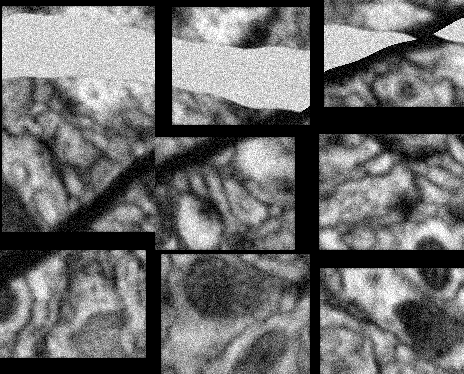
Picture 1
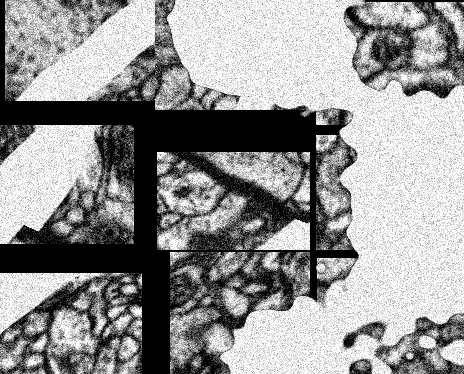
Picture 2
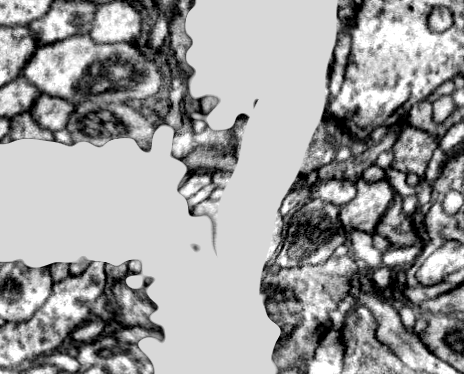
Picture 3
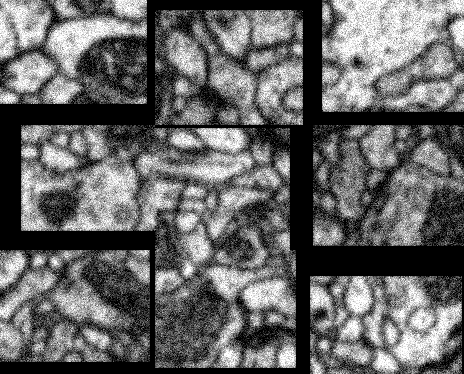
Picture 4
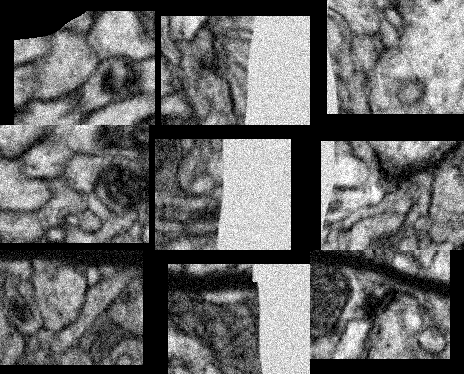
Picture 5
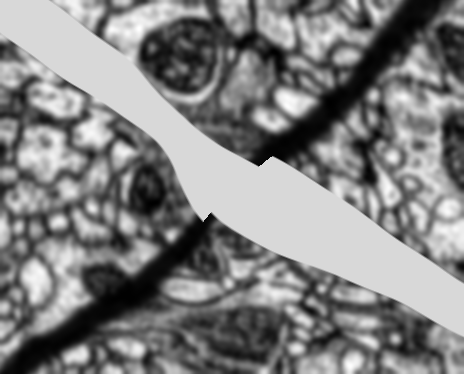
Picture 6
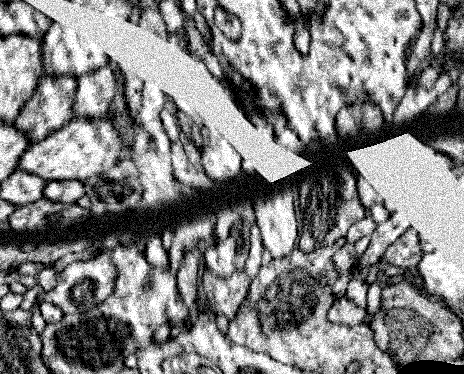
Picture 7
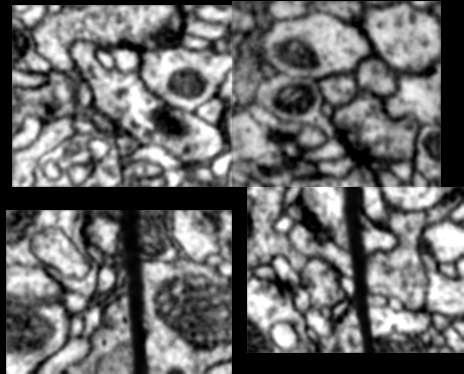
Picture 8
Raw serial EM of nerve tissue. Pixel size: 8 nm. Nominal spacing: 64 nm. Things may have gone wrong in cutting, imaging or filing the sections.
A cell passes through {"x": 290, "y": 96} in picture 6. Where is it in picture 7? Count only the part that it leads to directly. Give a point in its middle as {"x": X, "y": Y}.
{"x": 223, "y": 157}

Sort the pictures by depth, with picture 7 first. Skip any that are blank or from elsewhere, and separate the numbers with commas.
7, 1, 8, 3, 2, 5, 4, 6

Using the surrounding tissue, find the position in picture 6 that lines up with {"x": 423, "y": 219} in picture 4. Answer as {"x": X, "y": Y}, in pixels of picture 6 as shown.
{"x": 438, "y": 148}

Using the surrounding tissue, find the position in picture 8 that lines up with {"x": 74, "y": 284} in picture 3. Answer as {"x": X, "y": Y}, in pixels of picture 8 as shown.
{"x": 115, "y": 77}

